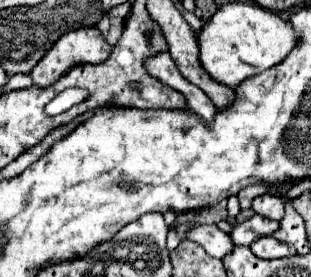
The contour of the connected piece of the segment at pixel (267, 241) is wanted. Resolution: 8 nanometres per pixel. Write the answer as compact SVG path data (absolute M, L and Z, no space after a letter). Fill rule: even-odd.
M264 236L260 240L254 240L250 248L252 248L252 252L258 258L268 258L268 260L270 258L284 258L284 256L290 254L288 246L282 244L282 242L278 242L274 236Z

